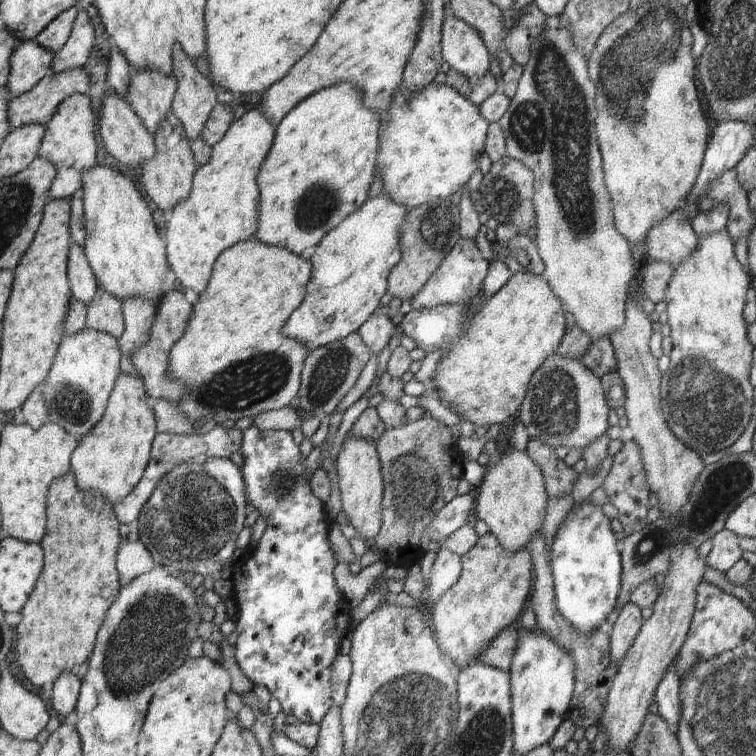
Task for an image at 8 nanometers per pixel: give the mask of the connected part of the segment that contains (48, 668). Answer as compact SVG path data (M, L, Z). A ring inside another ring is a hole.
M70 470L64 476L55 478L49 486L46 495L46 534L44 538L39 542L43 550L44 564L42 572L36 581L34 590L30 593L29 599L22 607L21 615L22 619L20 623L15 626L18 640L16 640L16 656L18 656L18 664L22 668L26 678L35 684L36 686L44 686L48 682L55 682L59 674L64 671L71 671L74 666L80 666L83 662L86 662L90 658L92 651L94 650L95 640L97 638L98 630L100 626L105 623L106 610L114 604L114 598L118 598L121 584L118 582L118 570L116 570L116 556L119 549L120 541L123 539L118 532L119 522L116 518L113 506L107 501L106 497L103 497L102 493L99 493L96 489L84 489L80 490L76 484L74 473Z

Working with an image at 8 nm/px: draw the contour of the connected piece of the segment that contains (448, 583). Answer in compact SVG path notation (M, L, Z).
M446 547L437 549L433 563L430 582L424 592L422 603L438 602L449 588L452 588L461 575L461 555L448 550Z

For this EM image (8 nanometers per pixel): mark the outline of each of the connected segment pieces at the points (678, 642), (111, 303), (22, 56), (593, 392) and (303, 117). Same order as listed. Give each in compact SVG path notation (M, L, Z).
M682 540L676 543L669 552L669 567L664 574L664 582L659 592L658 598L652 605L652 616L644 621L644 624L638 631L634 644L628 649L626 656L623 658L618 672L613 680L613 685L609 690L605 711L601 718L602 730L607 734L607 743L611 749L622 752L627 749L630 741L636 736L640 730L642 722L644 722L648 706L652 700L655 700L655 690L658 683L662 680L666 669L670 663L674 662L678 653L681 651L682 645L687 637L691 620L695 611L697 601L697 586L702 582L704 570L707 562L703 558L698 557L697 548L690 543Z
M98 286L87 306L87 326L97 331L107 332L118 341L125 331L121 301Z
M22 41L9 58L7 90L12 97L32 90L38 81L52 75L51 62L54 53L37 42Z
M552 353L529 378L519 418L529 438L541 440L551 447L584 448L603 435L608 425L610 407L599 379L582 361Z
M343 82L337 85L322 89L317 93L311 94L302 102L299 102L286 116L277 124L274 133L274 140L270 146L269 153L266 155L265 161L260 165L256 182L259 196L259 217L257 231L254 238L261 243L266 243L270 246L282 247L289 250L300 257L300 254L306 248L316 246L323 236L333 228L336 228L349 214L352 214L356 209L359 209L368 199L370 185L375 177L376 155L379 149L379 118L375 114L375 110L363 106L362 91L358 90L353 83Z

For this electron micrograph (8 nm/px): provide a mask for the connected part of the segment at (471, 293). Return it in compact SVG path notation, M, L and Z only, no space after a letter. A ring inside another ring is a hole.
M460 238L450 250L440 266L432 273L428 282L411 298L414 310L429 309L438 305L455 305L463 307L470 303L483 289L483 280L486 278L489 262L484 259L476 242Z

